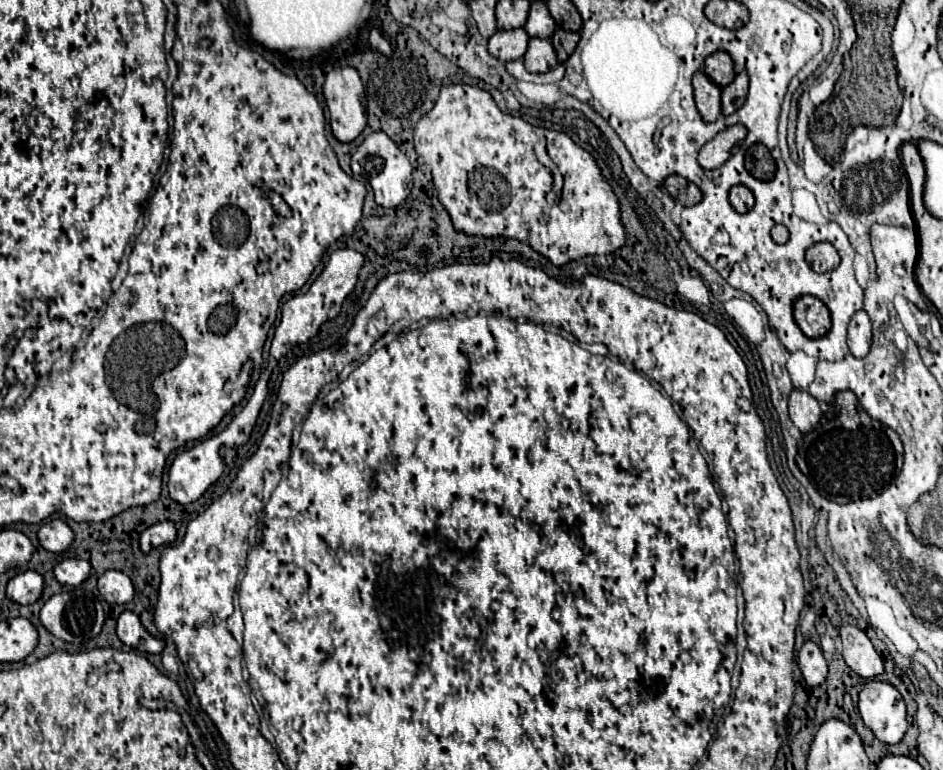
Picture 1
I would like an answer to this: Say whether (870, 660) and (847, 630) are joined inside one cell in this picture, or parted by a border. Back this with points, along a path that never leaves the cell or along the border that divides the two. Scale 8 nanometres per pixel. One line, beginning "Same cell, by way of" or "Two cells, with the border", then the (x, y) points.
Same cell, by way of (867, 645)

